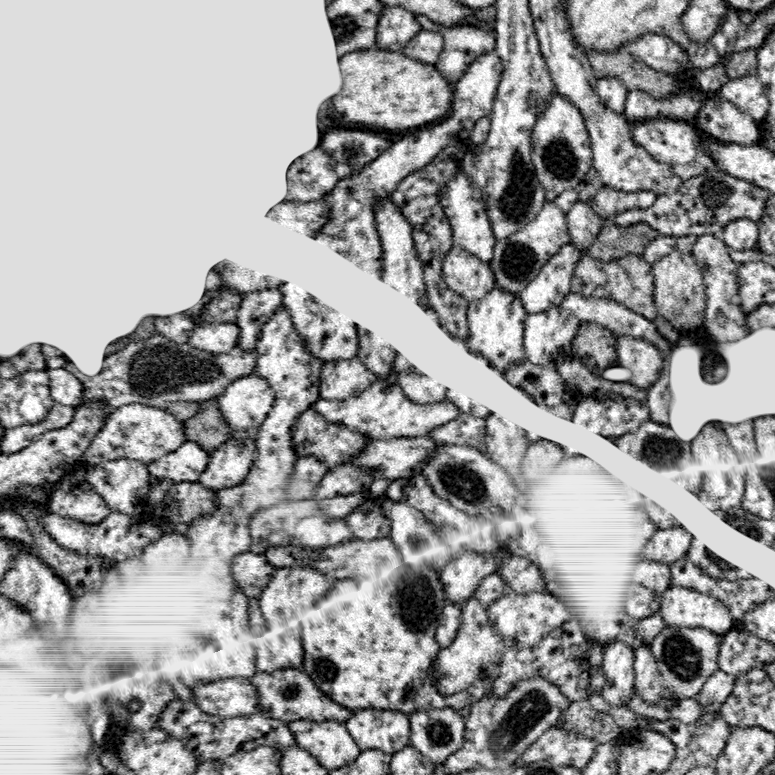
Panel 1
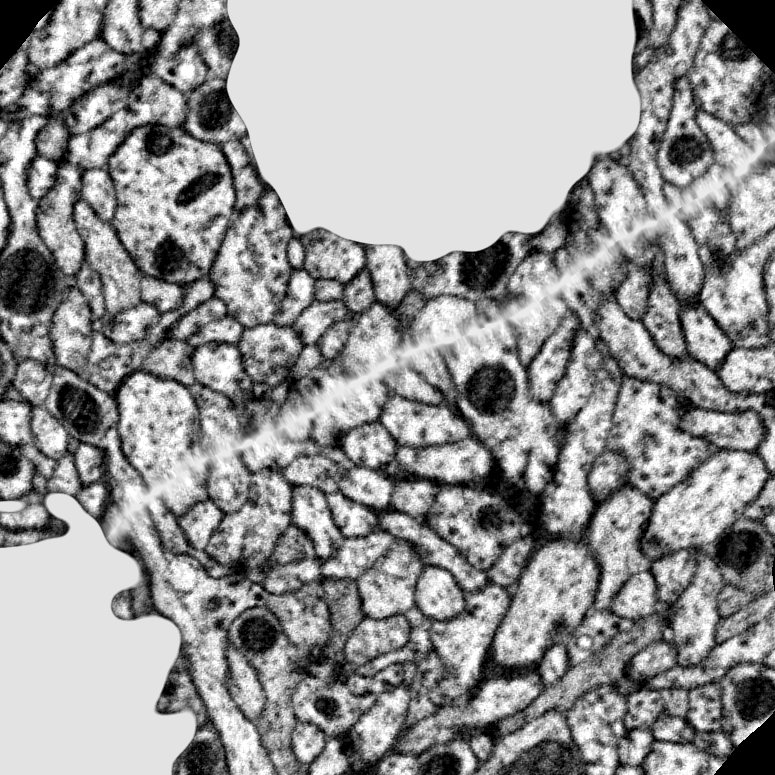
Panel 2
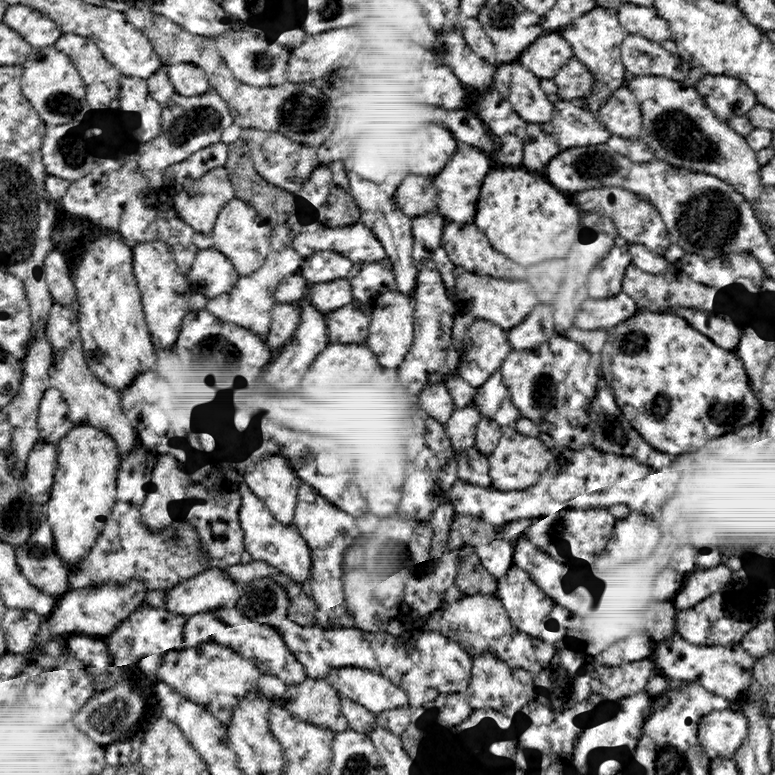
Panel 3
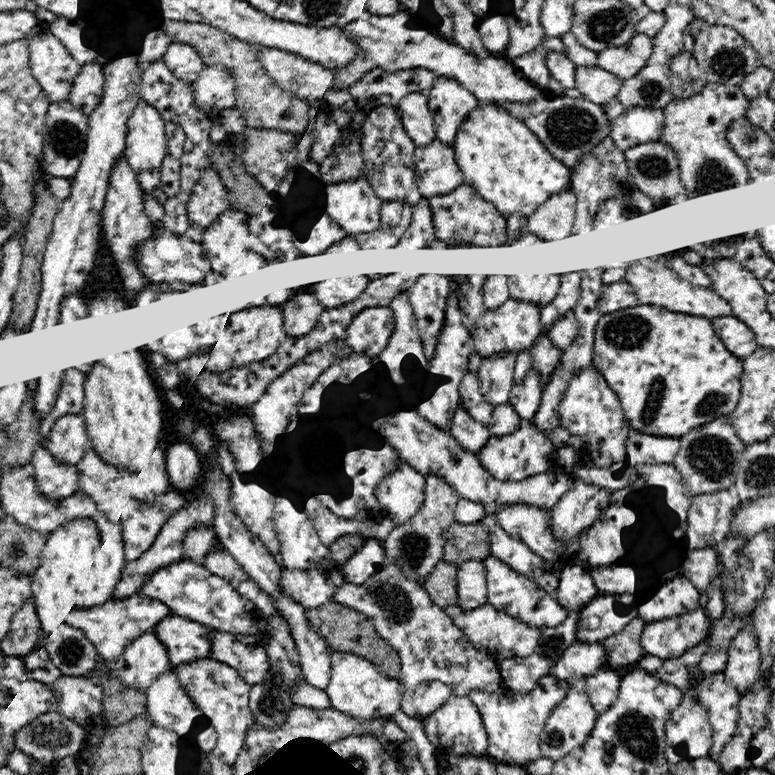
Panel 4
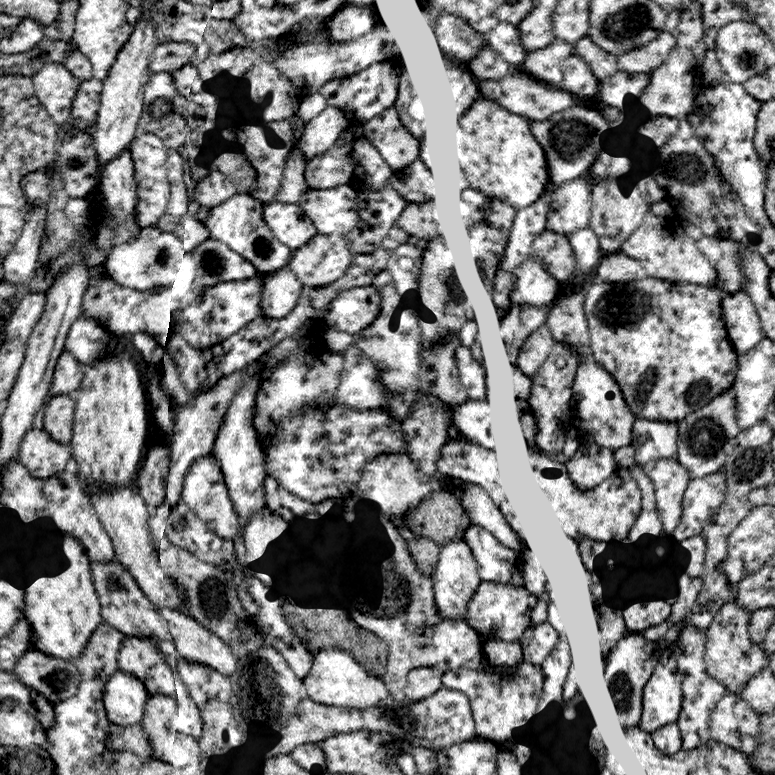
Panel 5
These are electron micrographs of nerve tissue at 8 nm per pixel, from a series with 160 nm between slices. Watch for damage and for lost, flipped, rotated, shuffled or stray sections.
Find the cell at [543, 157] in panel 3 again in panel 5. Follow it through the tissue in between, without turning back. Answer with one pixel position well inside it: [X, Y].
[546, 65]

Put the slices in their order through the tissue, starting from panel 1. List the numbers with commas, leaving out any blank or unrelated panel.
1, 5, 4, 2, 3

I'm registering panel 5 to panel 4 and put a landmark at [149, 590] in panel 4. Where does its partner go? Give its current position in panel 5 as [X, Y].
[133, 613]

